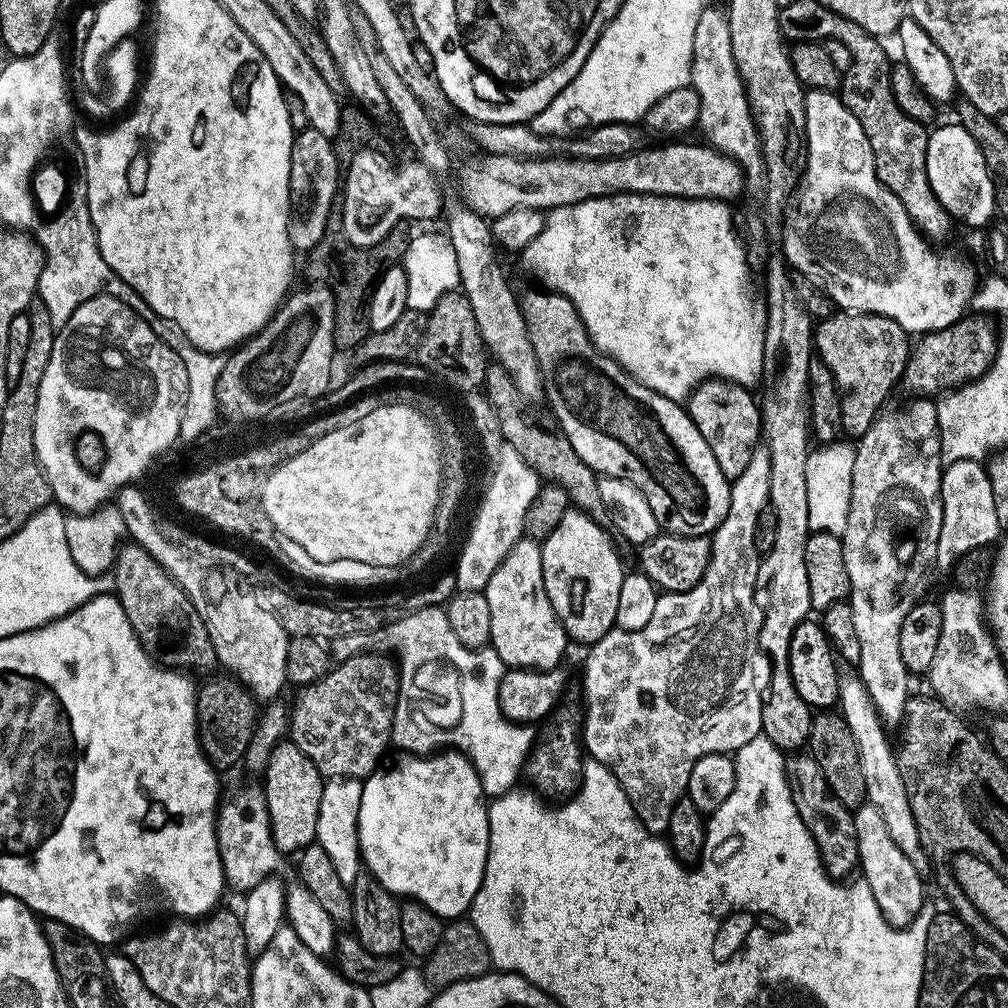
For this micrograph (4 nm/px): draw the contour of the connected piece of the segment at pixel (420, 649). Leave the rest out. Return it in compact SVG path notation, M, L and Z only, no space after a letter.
M425 606L409 611L409 613L409 616L404 616L401 620L393 619L385 624L379 632L359 632L353 636L335 637L330 644L331 655L340 660L348 660L351 656L357 656L365 650L383 650L385 653L394 654L399 669L406 670L406 678L408 678L414 666L432 658L432 654L444 656L444 634L450 634L448 614L443 607Z

